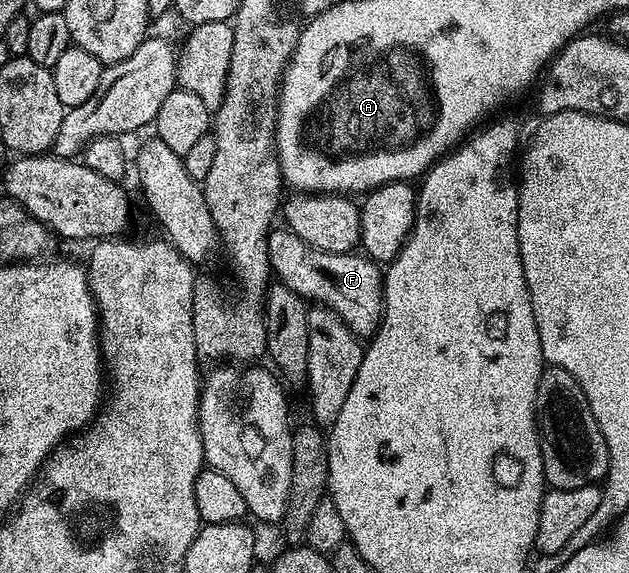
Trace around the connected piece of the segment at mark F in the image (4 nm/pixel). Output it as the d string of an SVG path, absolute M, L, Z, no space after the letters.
M274 226L267 234L267 250L272 273L288 290L300 294L302 299L315 305L330 308L354 331L359 338L373 336L382 321L382 277L383 269L365 254L332 254L324 250L316 250L304 242L296 233L285 226Z

